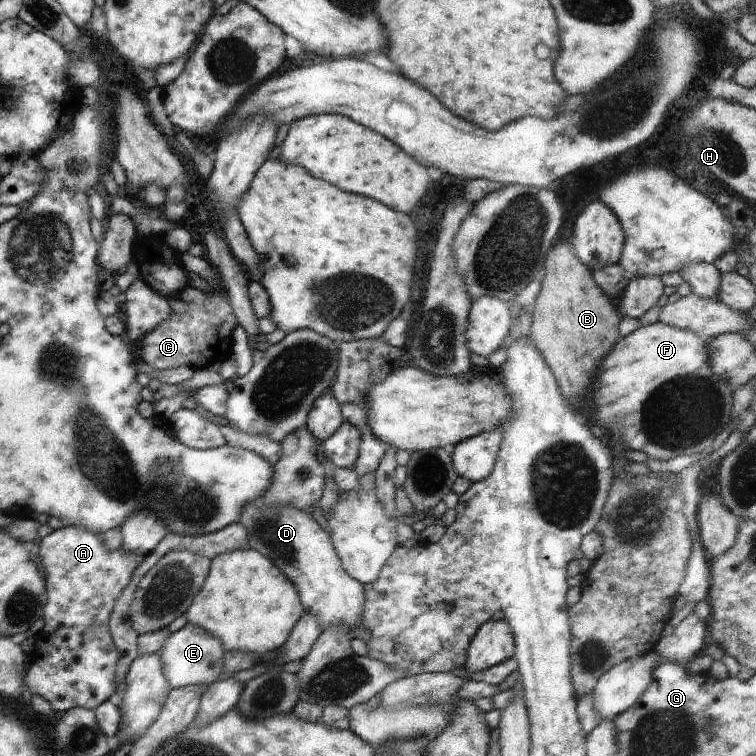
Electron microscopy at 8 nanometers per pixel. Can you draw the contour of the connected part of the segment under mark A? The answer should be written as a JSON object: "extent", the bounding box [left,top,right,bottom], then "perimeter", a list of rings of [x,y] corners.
{"extent":[24,525,146,715],"perimeter":[[[73,525],[54,529],[51,534],[41,538],[39,547],[42,568],[47,574],[47,603],[42,614],[46,626],[43,626],[43,631],[44,634],[62,634],[62,652],[40,652],[40,656],[31,662],[24,682],[31,694],[42,696],[59,715],[76,707],[93,710],[116,692],[115,679],[120,652],[112,640],[108,620],[114,612],[116,600],[122,596],[132,574],[144,562],[146,555],[126,552],[123,547],[110,551],[100,534]]]}

